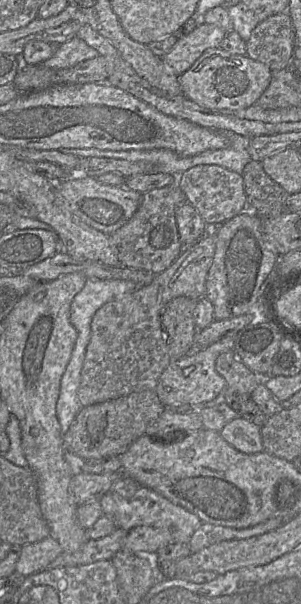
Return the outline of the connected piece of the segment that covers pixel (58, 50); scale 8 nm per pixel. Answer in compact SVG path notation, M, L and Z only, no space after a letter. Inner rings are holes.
M75 36L64 44L54 46L53 56L42 64L47 68L66 69L97 56L99 53L96 49Z

